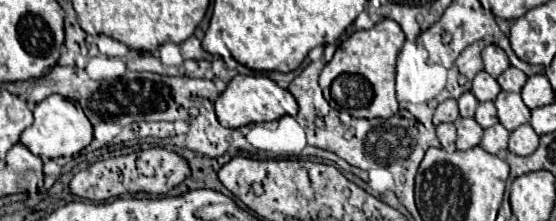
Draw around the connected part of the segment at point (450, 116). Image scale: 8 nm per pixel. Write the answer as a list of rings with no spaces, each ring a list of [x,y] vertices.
[[[446,99],[446,101],[442,101],[442,103],[436,107],[434,125],[454,123],[458,117],[460,117],[460,115],[458,115],[458,103],[456,103],[456,99]]]

